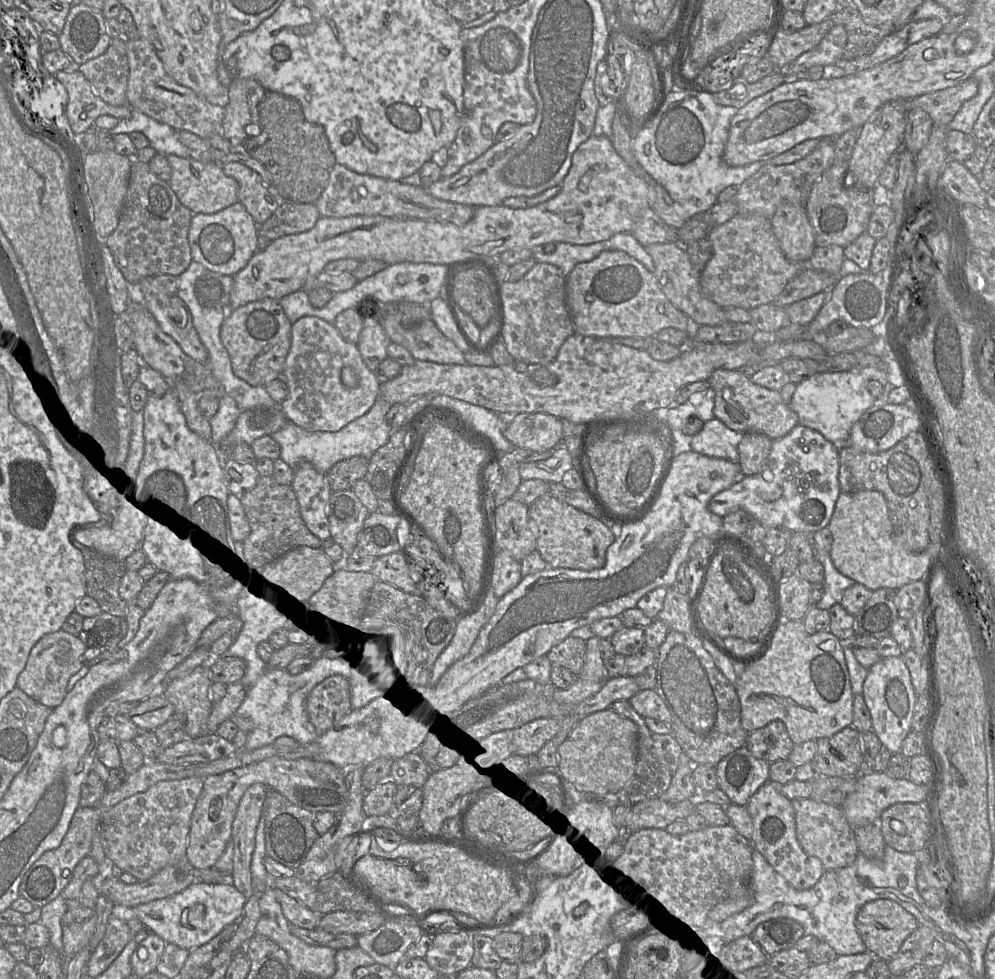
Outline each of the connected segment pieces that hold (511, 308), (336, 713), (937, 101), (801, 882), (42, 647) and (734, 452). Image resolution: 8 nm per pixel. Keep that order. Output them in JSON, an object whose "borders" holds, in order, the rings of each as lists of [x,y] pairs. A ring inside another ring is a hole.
{"borders":[[[[537,262],[519,281],[501,283],[504,325],[502,336],[508,352],[526,364],[552,362],[564,341],[575,333],[566,305],[566,276],[552,264]]],[[[333,675],[324,679],[307,696],[305,708],[317,736],[332,729],[352,710],[347,678]]],[[[970,77],[955,86],[906,100],[906,114],[911,109],[921,108],[930,116],[934,126],[947,127],[962,104],[977,92],[978,82]]],[[[770,780],[763,784],[749,799],[747,810],[753,821],[753,836],[751,843],[769,864],[793,888],[808,890],[821,878],[825,869],[822,862],[807,855],[802,849],[796,836],[795,812],[791,801],[779,790],[779,785]]],[[[63,629],[43,636],[31,649],[25,668],[18,677],[17,687],[48,708],[58,707],[68,693],[67,684],[70,677],[84,665],[83,654],[87,647],[78,636]]],[[[713,418],[704,422],[701,431],[692,437],[691,450],[738,463],[738,445],[743,435],[744,433],[731,430],[722,421]]]]}

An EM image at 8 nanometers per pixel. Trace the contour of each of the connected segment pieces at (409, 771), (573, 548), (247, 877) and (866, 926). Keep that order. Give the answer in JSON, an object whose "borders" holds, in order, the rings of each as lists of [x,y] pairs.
{"borders":[[[[411,752],[393,761],[389,780],[397,785],[422,787],[430,774],[422,756],[417,752]]],[[[549,493],[536,499],[528,506],[528,509],[529,517],[537,532],[537,550],[548,566],[589,571],[602,568],[605,565],[607,549],[616,539],[612,530],[606,525],[606,519],[595,518],[551,496]]],[[[260,783],[251,785],[238,804],[232,824],[233,885],[246,899],[253,894],[251,863],[256,830],[263,814],[267,790],[268,788]]],[[[889,899],[866,903],[855,919],[855,927],[867,951],[886,962],[897,954],[904,940],[918,926],[912,914]]]]}

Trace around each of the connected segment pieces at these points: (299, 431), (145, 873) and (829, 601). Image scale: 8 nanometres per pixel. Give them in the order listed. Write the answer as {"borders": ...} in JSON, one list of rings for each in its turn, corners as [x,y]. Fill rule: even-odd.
{"borders":[[[[378,394],[374,405],[367,413],[338,431],[312,431],[288,422],[282,429],[270,436],[280,445],[280,458],[292,468],[302,461],[307,461],[318,472],[326,473],[334,464],[344,459],[354,456],[370,459],[376,450],[387,443],[392,428],[387,422],[386,414],[392,405]]],[[[189,777],[181,780],[160,781],[147,791],[135,794],[107,809],[99,826],[101,843],[108,859],[123,873],[129,873],[138,881],[148,880],[164,867],[187,857],[191,816],[203,788],[203,779]]],[[[815,551],[815,559],[817,559],[824,567],[825,592],[819,602],[812,606],[829,610],[833,605],[841,603],[844,591],[856,582],[842,575],[835,568],[829,554],[819,554]]]]}

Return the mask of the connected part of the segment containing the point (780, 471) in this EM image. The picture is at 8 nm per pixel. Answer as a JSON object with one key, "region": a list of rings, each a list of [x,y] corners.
{"region":[[[797,425],[784,437],[773,440],[765,468],[729,488],[717,493],[710,500],[710,511],[721,518],[734,510],[743,510],[766,529],[781,528],[789,532],[813,534],[828,526],[836,501],[841,493],[839,484],[839,446],[828,441],[821,433],[803,425]]]}

